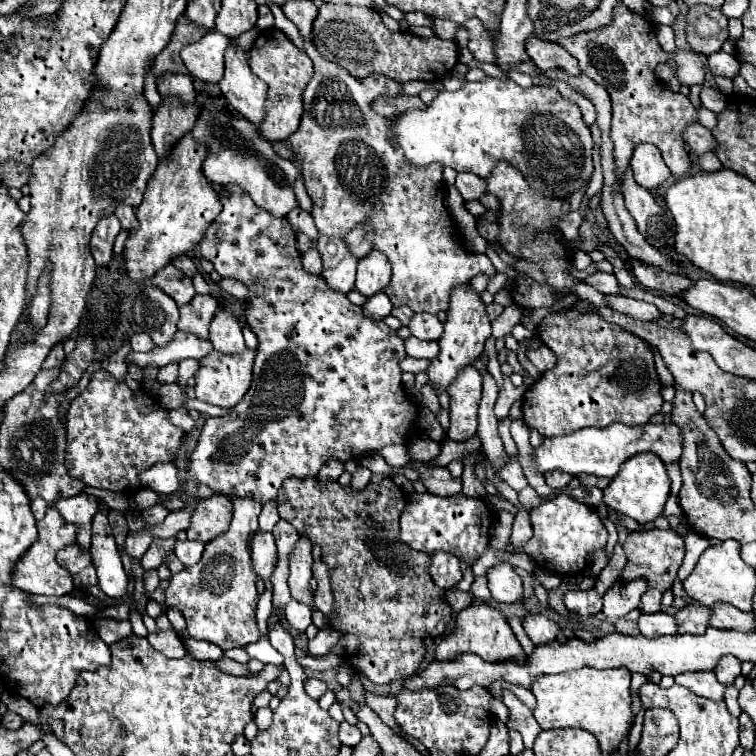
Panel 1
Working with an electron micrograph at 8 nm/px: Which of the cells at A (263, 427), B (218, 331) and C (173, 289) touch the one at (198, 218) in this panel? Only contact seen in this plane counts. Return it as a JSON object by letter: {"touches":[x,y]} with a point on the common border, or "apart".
{"A":{"touches":[213,219]},"B":"apart","C":{"touches":[158,270]}}

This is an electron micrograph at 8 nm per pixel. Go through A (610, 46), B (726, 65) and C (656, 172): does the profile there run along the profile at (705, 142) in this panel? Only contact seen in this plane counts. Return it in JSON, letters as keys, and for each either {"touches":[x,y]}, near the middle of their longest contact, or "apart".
{"A":{"touches":[683,138]},"B":"apart","C":"apart"}

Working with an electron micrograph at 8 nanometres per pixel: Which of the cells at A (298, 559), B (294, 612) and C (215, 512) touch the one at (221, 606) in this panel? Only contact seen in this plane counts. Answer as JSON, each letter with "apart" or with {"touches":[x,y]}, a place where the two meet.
{"A":"apart","B":"apart","C":{"touches":[229,523]}}

